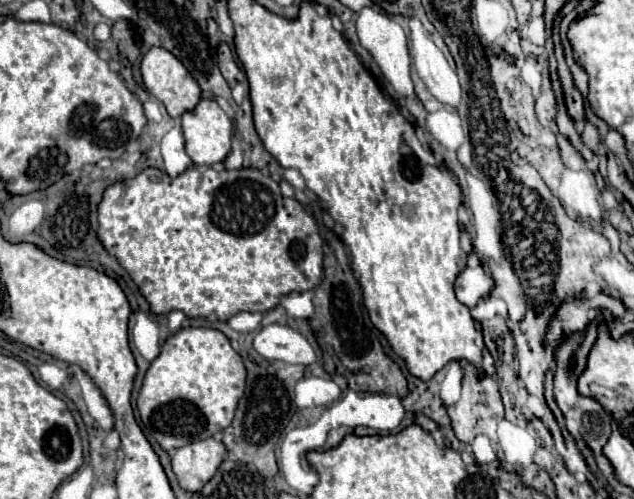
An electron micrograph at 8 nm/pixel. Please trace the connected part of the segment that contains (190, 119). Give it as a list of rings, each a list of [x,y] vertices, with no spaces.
[[[201,99],[193,111],[181,117],[185,149],[195,165],[221,163],[231,151],[233,123],[213,99]]]

